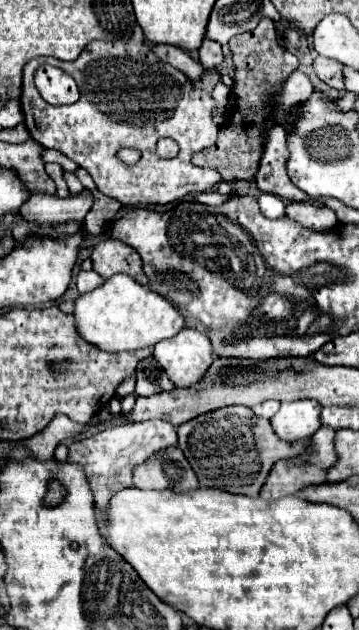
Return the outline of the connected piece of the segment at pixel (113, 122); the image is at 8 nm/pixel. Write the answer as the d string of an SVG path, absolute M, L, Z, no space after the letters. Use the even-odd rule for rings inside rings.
M139 27L135 29L133 37L129 37L127 41L91 41L75 61L59 61L55 57L31 59L23 69L21 109L25 115L25 125L37 143L41 143L47 149L61 151L63 155L73 159L79 167L87 169L89 175L93 177L97 189L103 195L121 201L123 205L129 205L129 207L141 205L141 203L143 205L147 205L147 203L161 203L163 205L163 203L177 201L189 193L209 191L209 189L213 189L215 183L221 181L217 171L197 167L191 161L195 153L211 147L217 139L219 127L213 123L213 113L217 109L215 99L207 91L197 89L185 73L159 61L145 45L145 37ZM43 63L65 69L65 73L69 73L77 81L79 91L81 91L79 101L72 105L53 106L47 105L41 99L41 95L33 83L33 75L35 75L37 67ZM161 137L171 137L171 139L179 141L179 155L175 159L159 159L157 157L155 143ZM123 147L139 149L141 151L139 163L135 163L131 167L123 165L117 159L117 151Z

